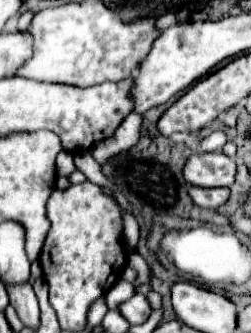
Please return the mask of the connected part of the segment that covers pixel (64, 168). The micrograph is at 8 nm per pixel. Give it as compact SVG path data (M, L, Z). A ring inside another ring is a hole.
M61 151L59 155L57 155L57 173L59 175L69 175L69 173L73 173L75 171L75 165L73 165L73 155L71 153L67 153L67 151Z

